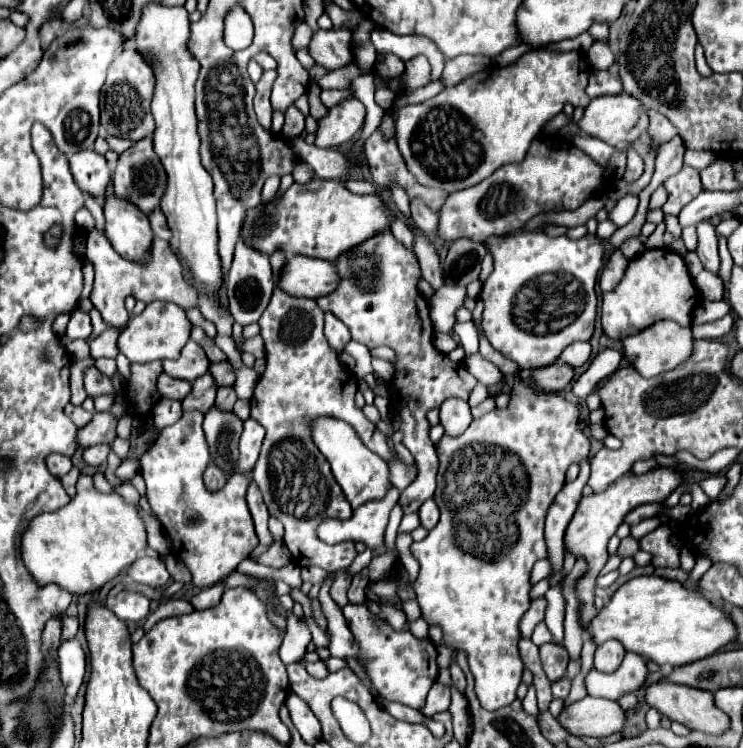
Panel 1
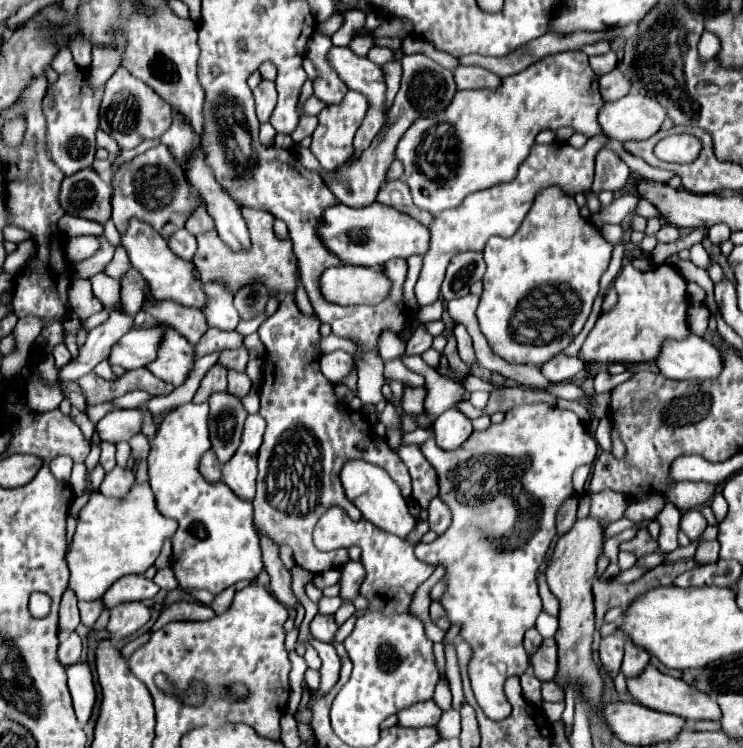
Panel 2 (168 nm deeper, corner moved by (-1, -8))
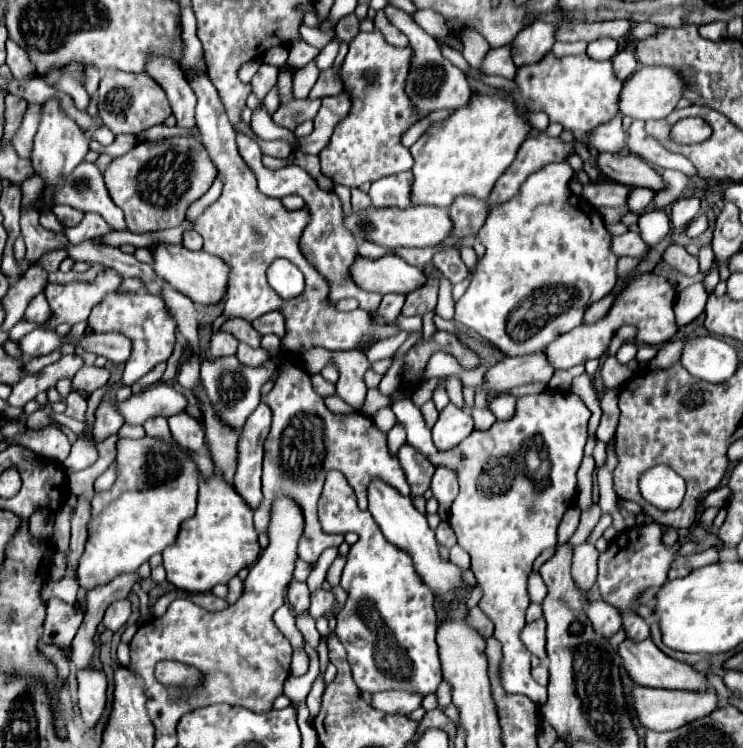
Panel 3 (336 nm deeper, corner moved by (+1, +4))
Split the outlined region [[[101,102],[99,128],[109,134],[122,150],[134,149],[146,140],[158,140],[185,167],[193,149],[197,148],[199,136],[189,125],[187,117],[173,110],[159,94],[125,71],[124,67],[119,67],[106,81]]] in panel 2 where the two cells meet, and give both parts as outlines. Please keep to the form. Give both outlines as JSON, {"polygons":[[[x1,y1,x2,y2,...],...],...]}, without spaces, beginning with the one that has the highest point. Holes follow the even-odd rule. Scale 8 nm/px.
{"polygons":[[[119,67,103,87,99,128,109,134,122,150,134,149,144,141,158,140,170,128,173,108,147,84]],[[174,110,172,125,158,141,166,145,182,167,185,167,193,149,197,148,198,139,199,136,189,125,187,117,183,113]]]}

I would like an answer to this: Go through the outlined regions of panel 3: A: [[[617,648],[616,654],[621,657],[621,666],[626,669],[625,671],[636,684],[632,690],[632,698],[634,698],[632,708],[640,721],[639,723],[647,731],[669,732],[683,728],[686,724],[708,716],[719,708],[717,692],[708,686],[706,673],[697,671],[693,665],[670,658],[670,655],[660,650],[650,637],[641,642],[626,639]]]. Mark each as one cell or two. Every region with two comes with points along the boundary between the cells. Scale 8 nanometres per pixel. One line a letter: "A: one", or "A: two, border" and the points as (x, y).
A: two, border (636, 685), (665, 689), (680, 688), (688, 691), (709, 688)

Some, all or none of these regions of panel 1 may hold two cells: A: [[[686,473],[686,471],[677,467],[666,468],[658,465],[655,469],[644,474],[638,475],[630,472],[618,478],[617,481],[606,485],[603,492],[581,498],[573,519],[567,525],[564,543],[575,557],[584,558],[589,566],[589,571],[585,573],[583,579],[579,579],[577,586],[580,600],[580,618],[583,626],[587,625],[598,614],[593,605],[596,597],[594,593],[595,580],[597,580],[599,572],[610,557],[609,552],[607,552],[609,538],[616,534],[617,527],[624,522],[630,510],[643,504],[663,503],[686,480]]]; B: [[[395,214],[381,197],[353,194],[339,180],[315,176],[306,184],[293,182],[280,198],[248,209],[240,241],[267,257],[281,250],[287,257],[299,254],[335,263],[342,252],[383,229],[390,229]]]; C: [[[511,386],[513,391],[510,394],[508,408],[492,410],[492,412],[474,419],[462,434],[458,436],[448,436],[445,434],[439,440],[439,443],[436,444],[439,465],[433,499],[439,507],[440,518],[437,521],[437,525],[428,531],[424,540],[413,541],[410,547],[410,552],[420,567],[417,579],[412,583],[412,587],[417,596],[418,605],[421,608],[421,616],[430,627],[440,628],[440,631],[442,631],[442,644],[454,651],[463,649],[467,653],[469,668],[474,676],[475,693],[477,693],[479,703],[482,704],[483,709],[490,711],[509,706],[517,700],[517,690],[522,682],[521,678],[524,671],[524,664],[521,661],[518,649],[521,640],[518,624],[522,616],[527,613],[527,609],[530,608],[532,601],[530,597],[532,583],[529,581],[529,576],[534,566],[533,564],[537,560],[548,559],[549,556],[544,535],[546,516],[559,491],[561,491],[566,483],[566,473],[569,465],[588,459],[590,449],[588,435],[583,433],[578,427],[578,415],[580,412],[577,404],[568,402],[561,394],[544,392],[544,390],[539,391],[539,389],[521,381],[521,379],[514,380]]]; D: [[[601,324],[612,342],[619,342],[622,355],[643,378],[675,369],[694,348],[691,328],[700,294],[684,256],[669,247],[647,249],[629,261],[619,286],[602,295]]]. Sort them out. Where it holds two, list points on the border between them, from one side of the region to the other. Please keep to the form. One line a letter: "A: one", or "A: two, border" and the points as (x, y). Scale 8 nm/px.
A: one
B: one
C: one
D: two, border (689, 327), (680, 325), (672, 319), (658, 319), (640, 330), (627, 334), (619, 342)

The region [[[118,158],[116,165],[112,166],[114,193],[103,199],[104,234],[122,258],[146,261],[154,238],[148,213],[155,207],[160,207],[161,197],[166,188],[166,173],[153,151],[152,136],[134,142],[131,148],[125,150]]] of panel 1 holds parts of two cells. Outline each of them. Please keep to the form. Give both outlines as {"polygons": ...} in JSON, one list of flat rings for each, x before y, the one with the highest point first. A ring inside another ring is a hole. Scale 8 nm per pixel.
{"polygons":[[[152,136,134,142,129,150,120,154,116,165,112,166,112,189,115,196,126,198,136,204,143,213,148,214,155,207,160,207,161,197,165,193,167,177,163,165,153,151]],[[115,193,104,197,103,212,104,234,113,249,125,259,148,260,154,238,148,214,130,200,115,196]]]}

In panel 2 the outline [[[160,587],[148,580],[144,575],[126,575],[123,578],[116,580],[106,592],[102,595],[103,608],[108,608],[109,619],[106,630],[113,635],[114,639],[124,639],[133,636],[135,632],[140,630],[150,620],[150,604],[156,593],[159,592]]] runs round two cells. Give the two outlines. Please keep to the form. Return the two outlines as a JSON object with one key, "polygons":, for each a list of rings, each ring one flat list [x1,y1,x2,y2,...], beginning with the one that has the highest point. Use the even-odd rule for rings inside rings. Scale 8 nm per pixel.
{"polygons":[[[126,575,116,580,102,595,103,608,112,609,127,602,150,602,160,587,144,575]],[[145,601,127,602,109,609,109,619,106,630,114,639,124,639,133,636,150,620,150,604]]]}

